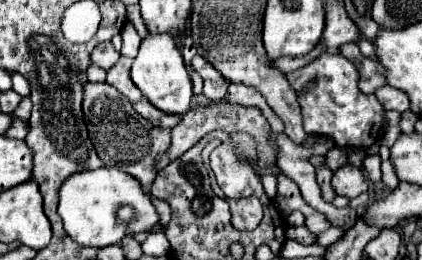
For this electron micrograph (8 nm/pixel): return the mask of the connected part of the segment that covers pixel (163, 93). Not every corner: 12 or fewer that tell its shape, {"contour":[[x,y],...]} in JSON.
{"contour":[[146,35],[132,81],[166,113],[186,113],[192,81],[172,35]]}

